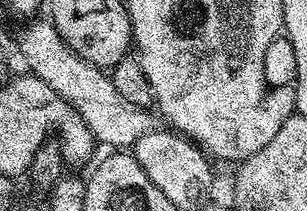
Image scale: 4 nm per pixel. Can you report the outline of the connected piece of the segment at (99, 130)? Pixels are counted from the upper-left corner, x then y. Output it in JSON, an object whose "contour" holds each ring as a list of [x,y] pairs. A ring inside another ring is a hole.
{"contour":[[[47,18],[21,29],[20,55],[31,74],[46,81],[50,89],[54,89],[80,114],[97,144],[109,143],[112,149],[128,149],[138,137],[154,130],[153,112],[124,100],[122,93],[114,89],[111,74],[105,68],[90,65],[90,61],[82,61],[82,57],[62,41],[58,29]]]}

